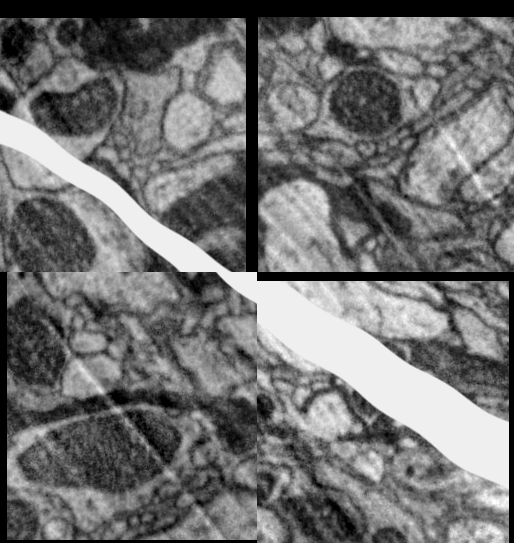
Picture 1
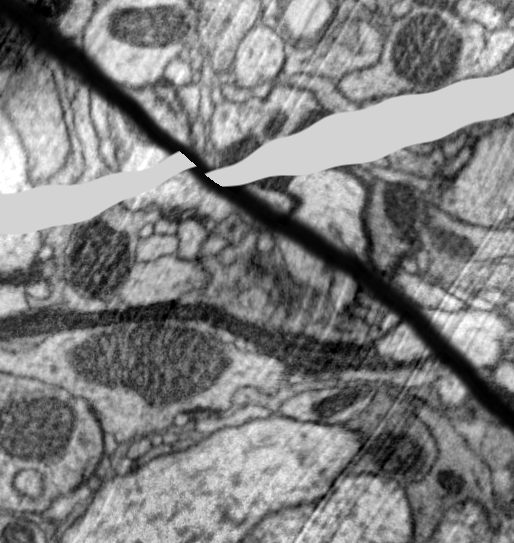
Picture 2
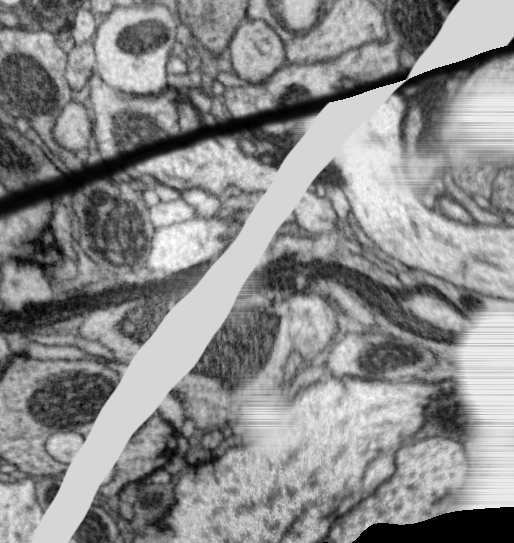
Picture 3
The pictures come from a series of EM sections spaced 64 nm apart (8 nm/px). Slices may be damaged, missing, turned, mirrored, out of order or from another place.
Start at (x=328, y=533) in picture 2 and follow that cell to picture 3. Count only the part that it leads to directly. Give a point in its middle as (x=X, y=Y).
(x=425, y=486)

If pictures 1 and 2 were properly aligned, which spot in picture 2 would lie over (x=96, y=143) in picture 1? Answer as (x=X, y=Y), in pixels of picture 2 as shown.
(x=169, y=59)

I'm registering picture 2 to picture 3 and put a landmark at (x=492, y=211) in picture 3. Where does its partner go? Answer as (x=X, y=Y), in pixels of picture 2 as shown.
(x=470, y=296)

